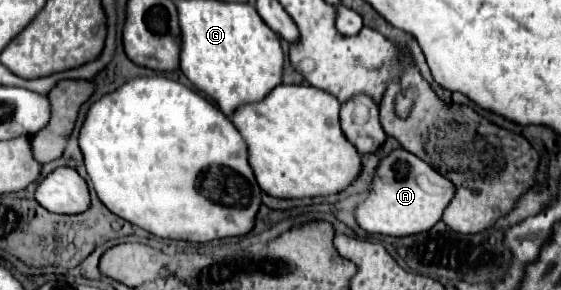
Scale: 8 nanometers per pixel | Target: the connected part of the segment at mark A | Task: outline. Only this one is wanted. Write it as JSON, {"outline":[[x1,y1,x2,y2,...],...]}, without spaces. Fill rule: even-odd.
{"outline":[[396,148,380,160,368,186,368,196,356,206,354,218,358,226,370,234,410,236,430,230,442,218,442,212,452,196,454,184,450,180,440,176,412,152]]}

